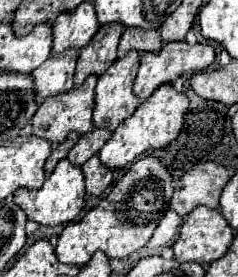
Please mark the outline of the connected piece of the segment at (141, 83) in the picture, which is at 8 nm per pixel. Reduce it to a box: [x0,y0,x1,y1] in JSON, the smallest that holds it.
[134,40,216,100]

